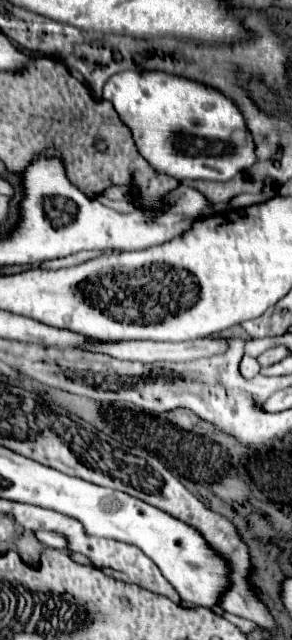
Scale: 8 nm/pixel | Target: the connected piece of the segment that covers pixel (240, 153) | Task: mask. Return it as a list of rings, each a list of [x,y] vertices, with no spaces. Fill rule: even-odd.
[[[122,71],[106,81],[102,97],[114,103],[118,117],[132,131],[140,155],[158,173],[178,181],[230,181],[254,165],[254,143],[240,111],[230,99],[210,87],[160,71]]]

